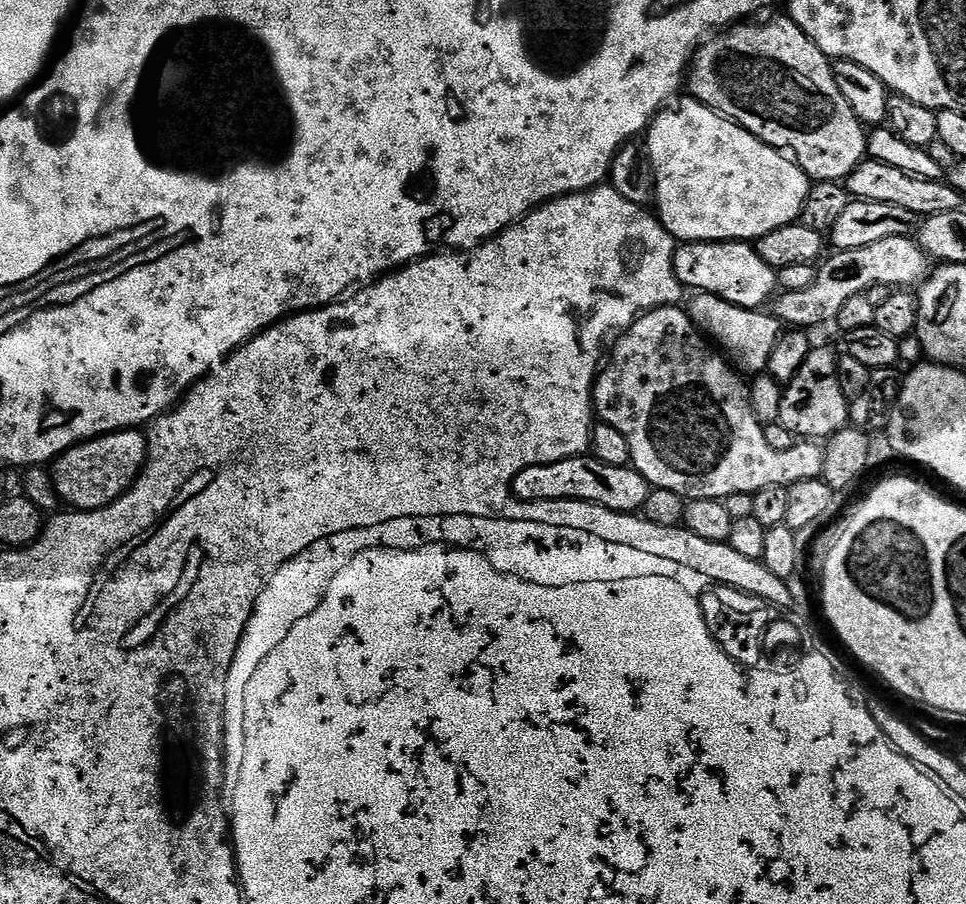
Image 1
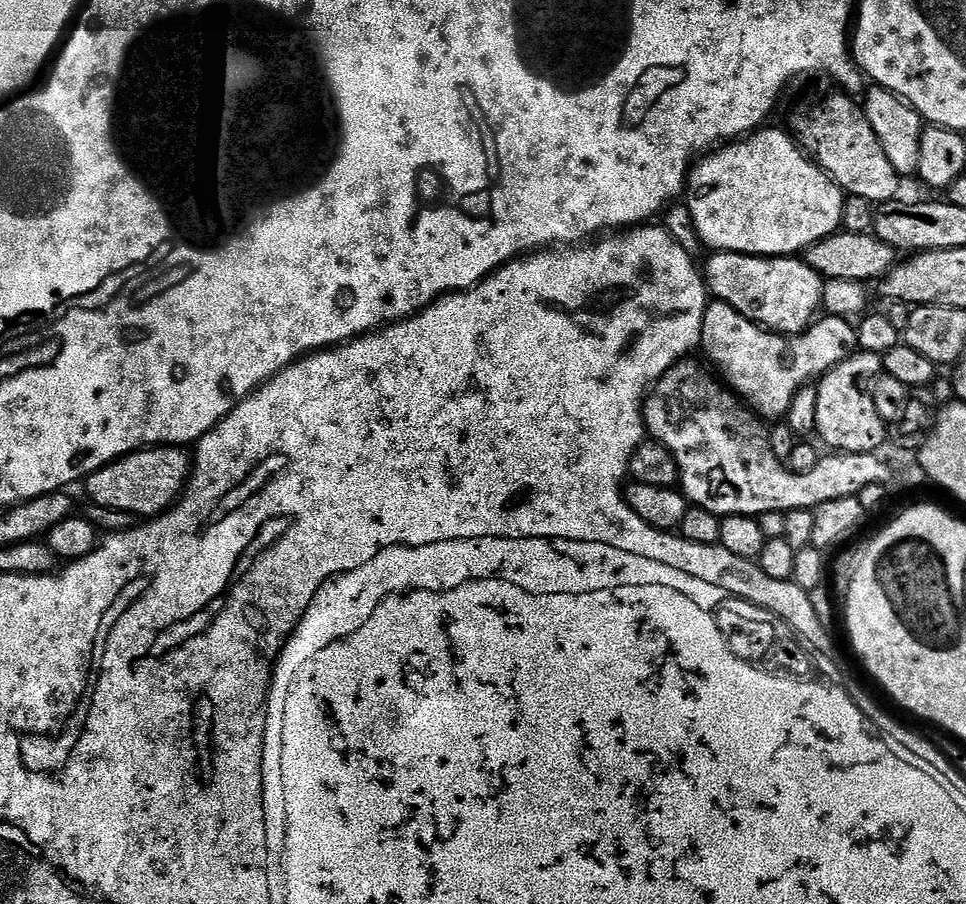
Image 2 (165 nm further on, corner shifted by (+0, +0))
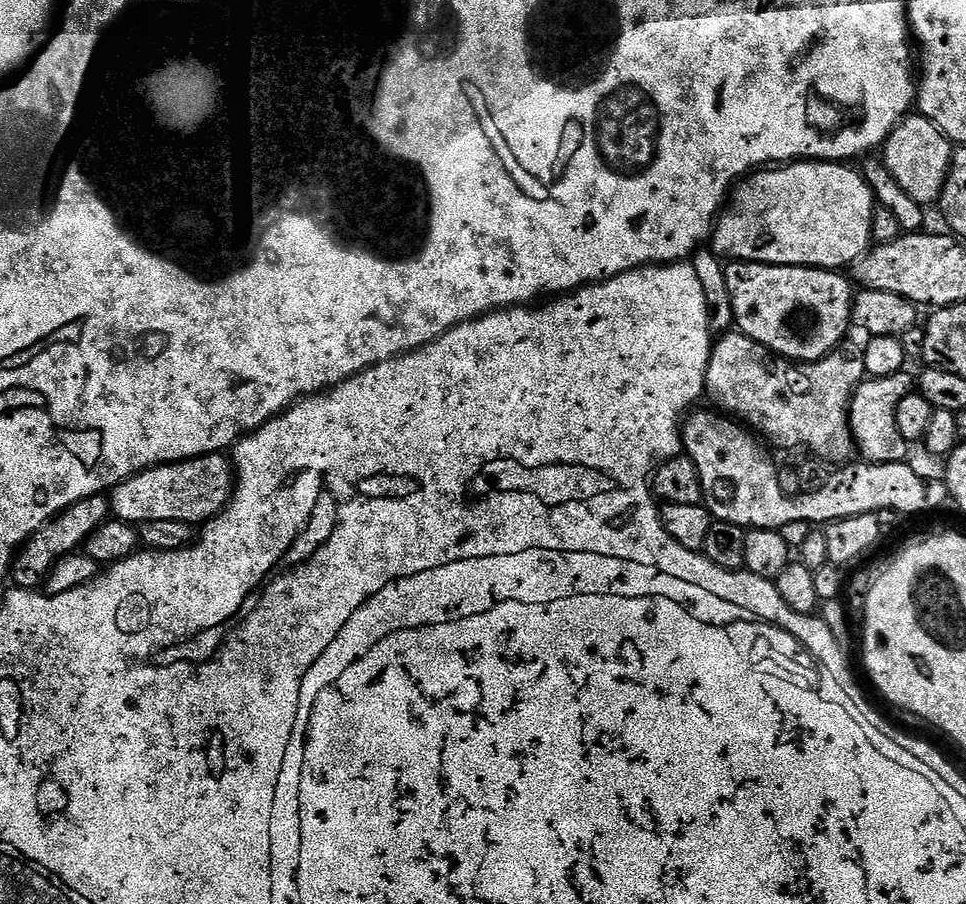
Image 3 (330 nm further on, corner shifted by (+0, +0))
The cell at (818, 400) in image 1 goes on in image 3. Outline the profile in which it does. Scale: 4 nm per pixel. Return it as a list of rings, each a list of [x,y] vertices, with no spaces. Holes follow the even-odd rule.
[[[905,370],[898,374],[890,374],[886,378],[865,379],[856,387],[852,396],[852,405],[848,408],[848,425],[852,431],[852,443],[855,451],[860,452],[869,464],[902,464],[908,459],[909,441],[898,434],[896,411],[902,398],[913,395],[914,376]]]

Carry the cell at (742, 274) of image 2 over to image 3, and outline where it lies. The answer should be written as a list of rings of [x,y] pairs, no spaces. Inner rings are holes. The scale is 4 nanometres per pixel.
[[[732,262],[724,269],[735,327],[785,360],[809,364],[841,344],[852,324],[854,284],[836,270]]]

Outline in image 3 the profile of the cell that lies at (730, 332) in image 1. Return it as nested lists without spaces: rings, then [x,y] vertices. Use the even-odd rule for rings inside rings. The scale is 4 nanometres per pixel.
[[[729,330],[712,345],[704,386],[707,399],[712,399],[717,404],[713,404],[717,409],[743,422],[749,429],[759,433],[765,441],[773,440],[778,446],[777,449],[806,446],[813,457],[840,466],[851,461],[854,456],[852,431],[848,425],[848,408],[852,405],[856,387],[863,384],[865,379],[864,353],[859,343],[856,345],[845,342],[821,360],[801,364],[776,355],[745,332]]]

